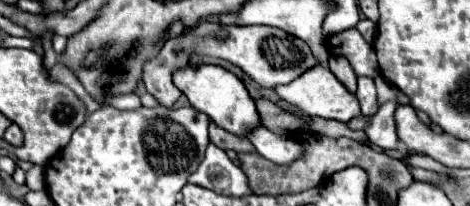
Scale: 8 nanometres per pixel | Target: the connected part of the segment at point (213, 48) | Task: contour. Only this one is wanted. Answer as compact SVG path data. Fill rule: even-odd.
M203 22L203 26L195 26L195 30L187 30L183 38L171 38L171 42L165 42L159 56L151 58L143 66L141 80L147 92L155 96L155 100L161 106L171 108L179 100L181 92L171 82L171 74L173 70L187 66L193 54L229 60L235 66L239 66L243 72L247 72L263 88L275 88L281 84L289 84L295 78L299 78L303 72L319 64L319 60L313 56L307 42L279 28L273 28L273 26L211 26L209 22Z

